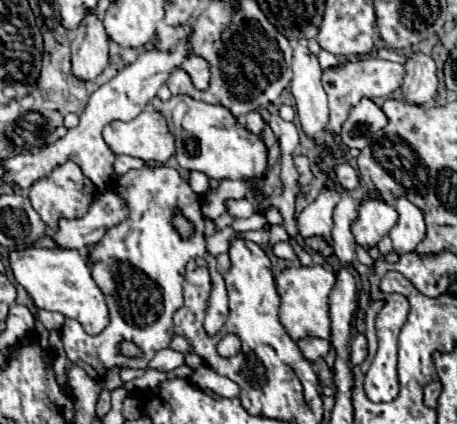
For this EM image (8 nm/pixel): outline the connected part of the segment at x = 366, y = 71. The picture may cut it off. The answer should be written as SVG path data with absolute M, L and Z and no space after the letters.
M356 59L356 61L342 61L336 67L324 69L322 71L322 85L328 95L328 125L326 129L334 135L340 133L342 121L346 121L348 111L352 105L356 105L362 97L376 99L376 97L388 97L392 95L404 77L404 67L402 63L392 63L392 61L382 61L382 59Z

